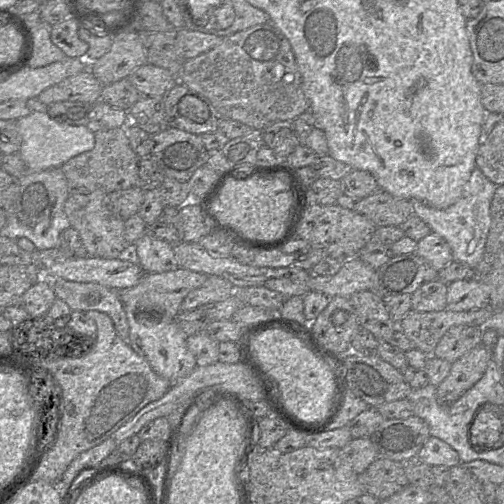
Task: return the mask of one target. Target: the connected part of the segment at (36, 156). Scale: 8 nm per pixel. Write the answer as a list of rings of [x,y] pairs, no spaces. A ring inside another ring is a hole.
[[[33,108],[16,123],[20,135],[18,154],[25,163],[27,172],[60,168],[71,158],[92,150],[95,145],[95,134],[86,126],[73,126],[56,121],[49,117],[44,108]]]

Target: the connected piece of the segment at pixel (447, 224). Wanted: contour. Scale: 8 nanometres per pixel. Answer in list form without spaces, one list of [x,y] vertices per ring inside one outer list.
[[[475,167],[454,204],[445,209],[435,209],[419,200],[411,199],[412,212],[430,227],[431,232],[446,240],[451,248],[452,261],[463,262],[475,269],[484,254],[491,223],[490,206],[497,187]]]

